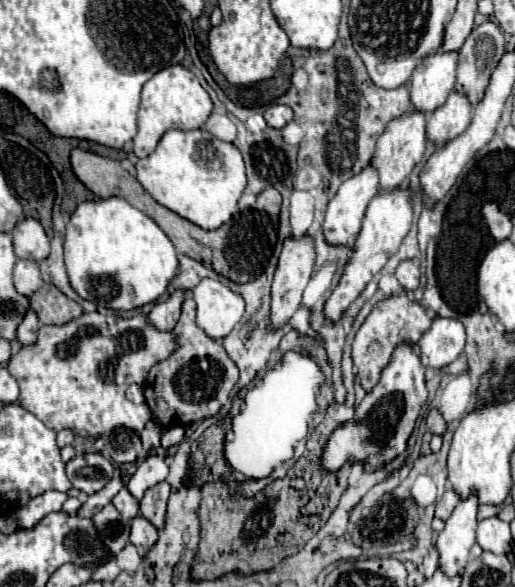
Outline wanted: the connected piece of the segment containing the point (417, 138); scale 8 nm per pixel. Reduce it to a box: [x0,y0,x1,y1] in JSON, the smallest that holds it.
[372,109,428,189]

